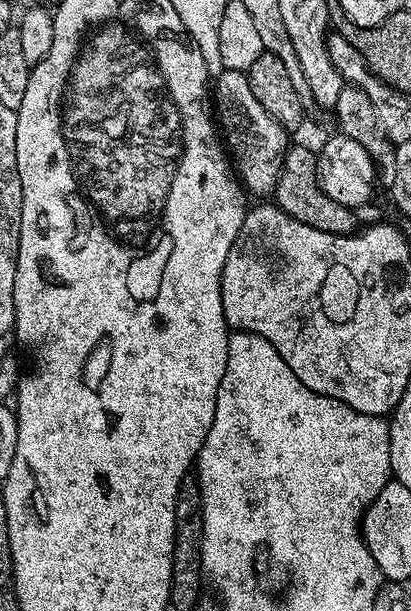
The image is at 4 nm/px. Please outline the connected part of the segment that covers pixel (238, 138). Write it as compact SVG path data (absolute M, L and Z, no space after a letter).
M224 69L222 75L214 78L213 113L229 160L244 190L248 194L270 194L279 177L283 155L289 148L289 133L265 111L265 107L261 107L261 103L257 103L257 95L253 95L246 73Z

